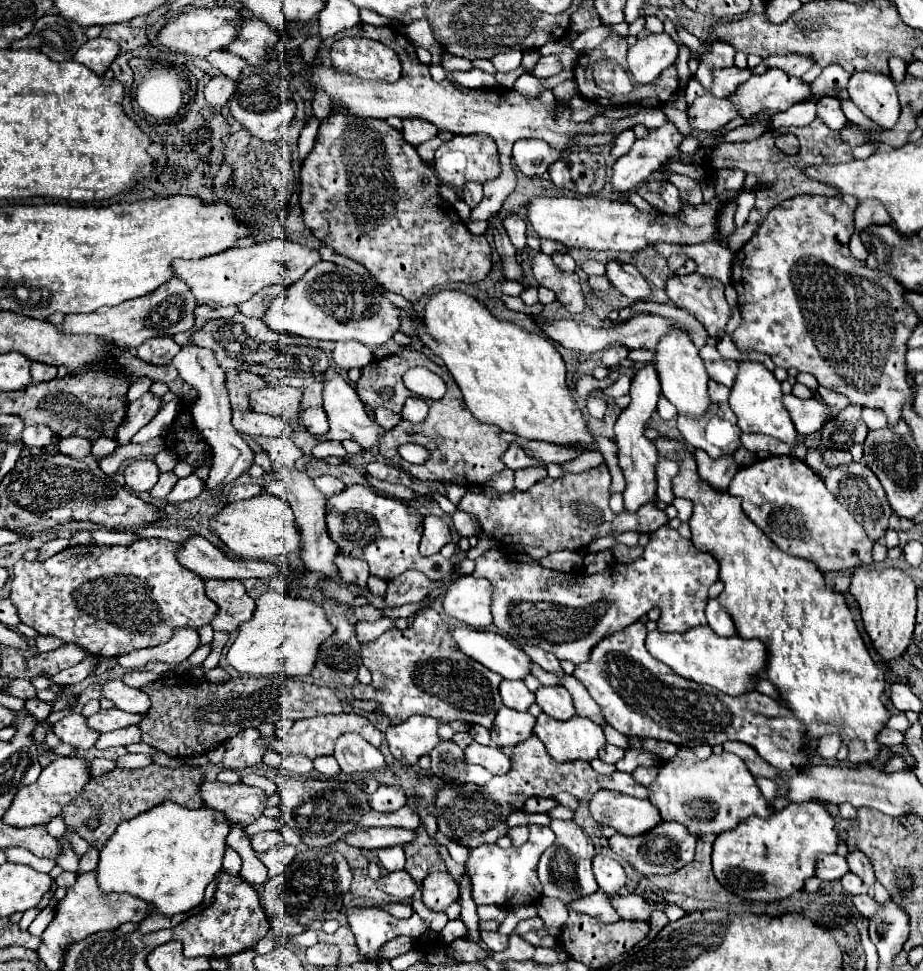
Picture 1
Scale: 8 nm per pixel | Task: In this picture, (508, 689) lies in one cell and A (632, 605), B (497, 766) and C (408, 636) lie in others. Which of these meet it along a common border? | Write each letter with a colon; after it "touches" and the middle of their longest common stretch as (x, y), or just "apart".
A: apart
B: apart
C: touches (499, 693)

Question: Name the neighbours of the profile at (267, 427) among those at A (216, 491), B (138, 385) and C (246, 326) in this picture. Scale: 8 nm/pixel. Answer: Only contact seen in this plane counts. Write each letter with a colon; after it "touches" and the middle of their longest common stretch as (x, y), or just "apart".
A: touches (232, 423)
B: apart
C: apart

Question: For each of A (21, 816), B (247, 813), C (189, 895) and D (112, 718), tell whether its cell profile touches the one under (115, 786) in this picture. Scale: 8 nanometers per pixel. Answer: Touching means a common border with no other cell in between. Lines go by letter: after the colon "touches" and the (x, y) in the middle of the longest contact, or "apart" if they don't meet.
A: touches (76, 796)
B: touches (199, 791)
C: touches (148, 810)
D: apart

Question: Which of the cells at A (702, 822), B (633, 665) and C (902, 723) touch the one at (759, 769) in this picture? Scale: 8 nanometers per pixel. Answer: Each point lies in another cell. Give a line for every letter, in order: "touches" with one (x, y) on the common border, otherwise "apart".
A: touches (742, 762)
B: touches (757, 753)
C: apart

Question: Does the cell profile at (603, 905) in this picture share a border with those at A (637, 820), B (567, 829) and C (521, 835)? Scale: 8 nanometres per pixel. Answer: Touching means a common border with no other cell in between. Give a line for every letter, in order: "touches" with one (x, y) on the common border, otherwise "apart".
A: apart
B: touches (583, 897)
C: apart

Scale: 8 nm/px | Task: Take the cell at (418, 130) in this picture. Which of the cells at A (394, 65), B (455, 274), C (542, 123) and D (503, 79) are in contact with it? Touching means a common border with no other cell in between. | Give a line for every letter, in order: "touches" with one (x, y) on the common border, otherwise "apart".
A: apart
B: touches (407, 140)
C: touches (425, 120)
D: apart

